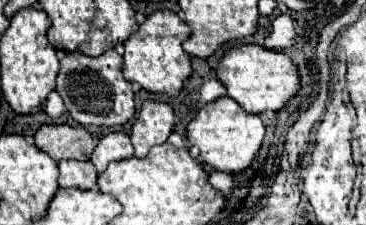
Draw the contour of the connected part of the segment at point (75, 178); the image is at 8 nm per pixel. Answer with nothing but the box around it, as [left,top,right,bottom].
[59,161,97,189]

